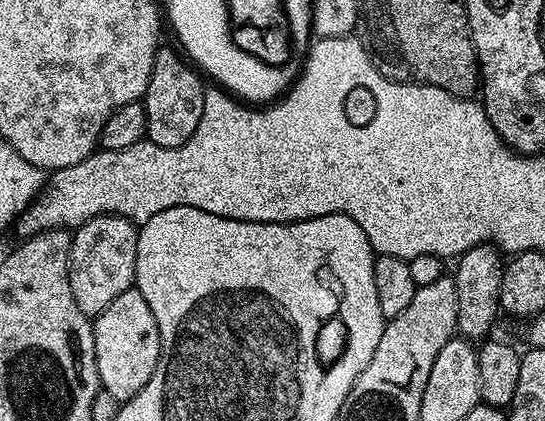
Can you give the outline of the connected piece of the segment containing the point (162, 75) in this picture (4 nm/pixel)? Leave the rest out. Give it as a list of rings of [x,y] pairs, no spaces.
[[[160,46],[155,52],[147,93],[141,101],[147,119],[146,139],[162,148],[176,148],[189,142],[193,130],[197,130],[197,122],[201,122],[201,110],[205,110],[204,77],[172,48]]]

